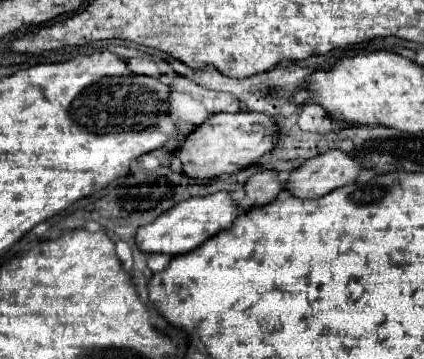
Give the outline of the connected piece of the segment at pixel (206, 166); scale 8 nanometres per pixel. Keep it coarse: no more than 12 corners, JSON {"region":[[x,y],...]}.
{"region":[[217,113],[175,155],[193,179],[237,173],[277,143],[263,113]]}

